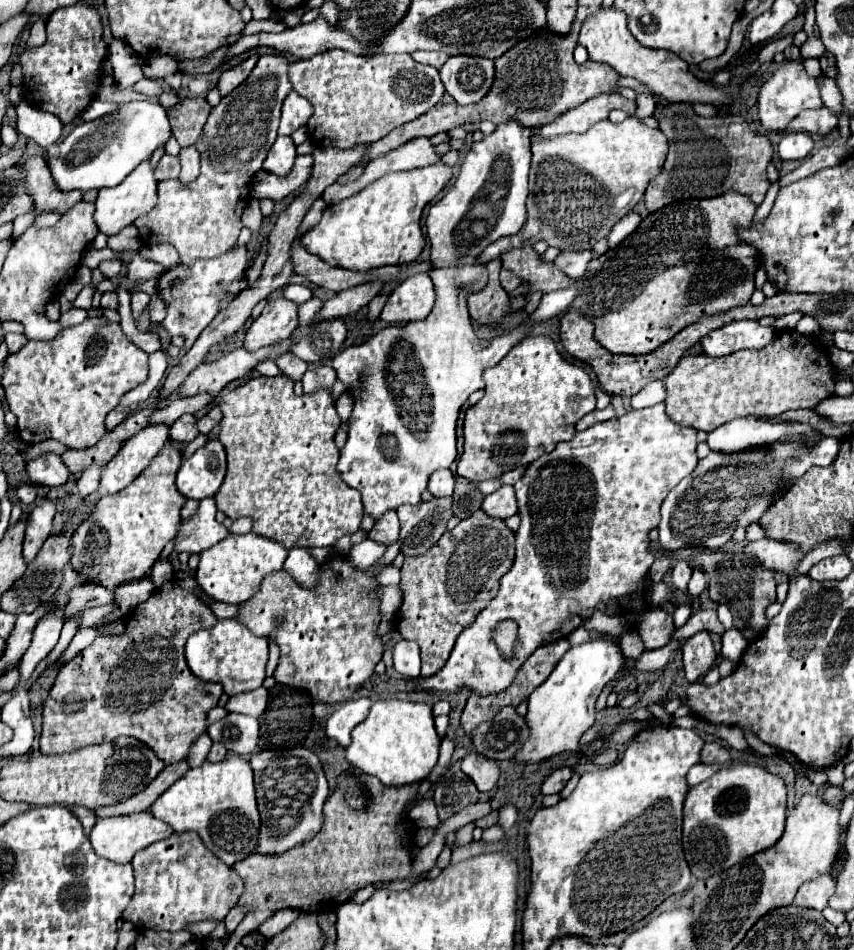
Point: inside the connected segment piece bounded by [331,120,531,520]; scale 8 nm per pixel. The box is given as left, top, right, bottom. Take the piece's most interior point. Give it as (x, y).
(410, 381)

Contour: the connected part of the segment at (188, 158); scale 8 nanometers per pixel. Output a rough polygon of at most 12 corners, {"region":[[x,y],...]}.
{"region":[[181,148],[179,180],[193,182],[199,176],[199,152]]}

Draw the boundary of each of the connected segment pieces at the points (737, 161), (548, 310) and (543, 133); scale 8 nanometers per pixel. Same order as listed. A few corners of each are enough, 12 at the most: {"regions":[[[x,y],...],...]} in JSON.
{"regions":[[[657,106],[669,156],[645,192],[657,212],[729,190],[759,206],[773,158],[741,116]],[[573,280],[567,290],[545,294],[533,322],[563,314],[583,282]],[[599,94],[539,126],[535,138],[587,132],[617,108],[635,116],[637,102]]]}

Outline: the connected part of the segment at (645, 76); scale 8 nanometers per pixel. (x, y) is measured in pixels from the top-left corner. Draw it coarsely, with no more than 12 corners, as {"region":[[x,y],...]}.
{"region":[[601,8],[581,28],[593,62],[667,102],[731,104],[687,62],[639,46],[627,18]]}

